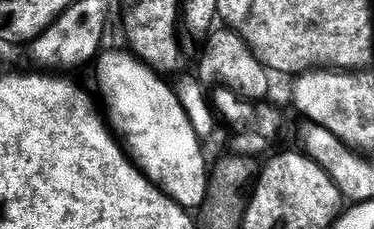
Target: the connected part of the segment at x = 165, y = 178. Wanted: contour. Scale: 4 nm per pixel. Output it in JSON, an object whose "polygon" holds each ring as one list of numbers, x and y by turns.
{"polygon":[[130,51,100,52,94,67,105,120,125,146,130,160,152,185,172,197,182,209,200,210,207,197,209,161,203,158,200,134,191,126,174,88]]}

